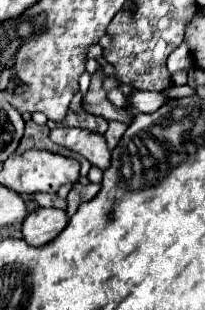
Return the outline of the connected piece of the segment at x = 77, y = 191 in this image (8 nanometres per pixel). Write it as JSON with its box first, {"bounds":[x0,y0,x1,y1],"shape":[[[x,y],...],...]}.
{"bounds":[67,183,99,217],"shape":[[[75,183],[67,195],[67,217],[73,217],[73,213],[77,211],[79,203],[83,201],[91,201],[99,191],[99,185],[93,185],[93,183],[87,183],[87,185],[81,185],[81,183]]]}

